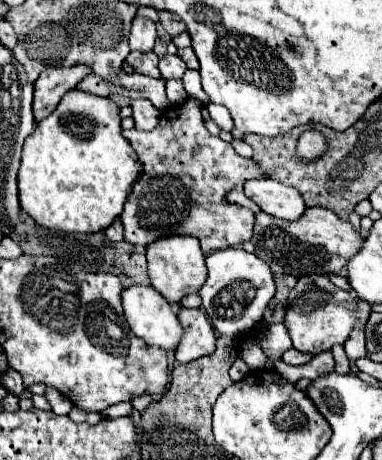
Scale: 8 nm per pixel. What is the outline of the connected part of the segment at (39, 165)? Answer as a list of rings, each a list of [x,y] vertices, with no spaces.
[[[70,90],[62,96],[58,108],[36,124],[36,130],[24,142],[18,190],[20,206],[40,226],[56,232],[100,232],[122,214],[134,180],[140,176],[140,162],[130,142],[122,136],[120,122],[120,108],[110,98]]]

